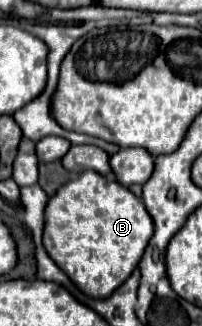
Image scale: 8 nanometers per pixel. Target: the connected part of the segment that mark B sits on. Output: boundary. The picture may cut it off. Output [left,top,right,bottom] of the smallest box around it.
[43,171,153,299]

